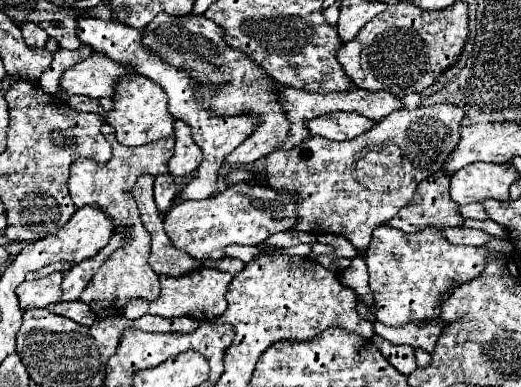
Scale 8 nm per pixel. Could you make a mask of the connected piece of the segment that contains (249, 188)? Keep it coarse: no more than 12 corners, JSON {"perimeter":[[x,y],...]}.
{"perimeter":[[243,182],[165,214],[173,246],[221,260],[295,228],[291,194]]}

